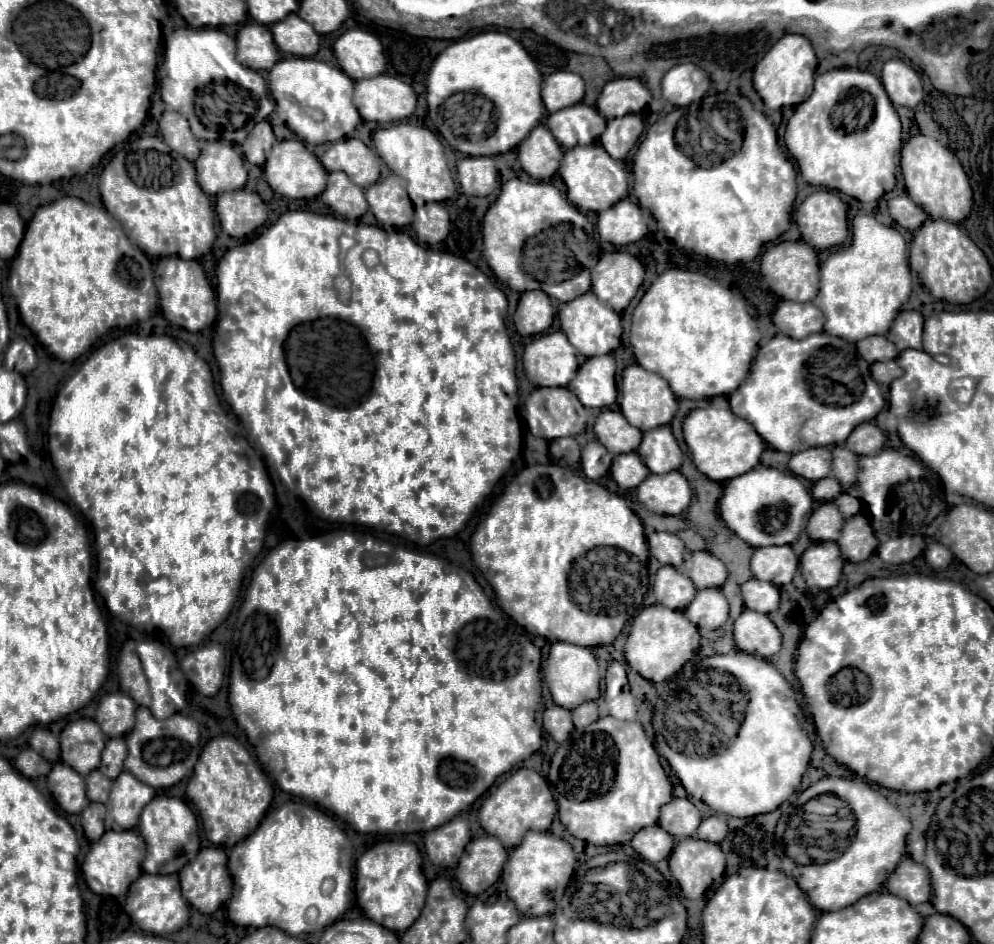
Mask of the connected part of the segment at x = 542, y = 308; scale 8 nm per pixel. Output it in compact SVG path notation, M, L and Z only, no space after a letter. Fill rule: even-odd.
M544 291L522 293L514 313L514 325L520 335L540 335L548 331L552 321L554 309L550 297L544 295Z

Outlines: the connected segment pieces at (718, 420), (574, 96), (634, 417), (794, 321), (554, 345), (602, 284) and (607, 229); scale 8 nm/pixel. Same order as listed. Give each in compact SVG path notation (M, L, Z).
M694 409L684 419L682 427L694 465L712 481L728 481L736 475L748 473L760 463L760 455L766 449L766 443L756 429L748 421L736 417L730 409Z
M556 71L544 79L542 101L550 113L576 105L582 101L582 97L584 97L584 79L576 73Z
M630 365L624 369L624 375L622 375L620 409L622 409L624 417L628 419L628 423L632 423L640 431L650 431L654 427L668 425L672 421L672 417L678 409L678 401L676 401L676 395L670 391L668 383L660 375L646 371L640 365Z
M782 301L772 321L780 333L792 339L804 339L812 333L822 331L824 327L824 315L818 307L814 307L814 303Z
M562 331L544 333L524 349L526 377L538 387L566 387L576 369L576 349Z
M612 251L612 253L602 253L598 265L592 269L592 293L608 307L612 307L614 311L622 313L630 301L636 297L638 287L644 281L644 267L642 263L632 257L630 253L622 253L622 251Z
M622 199L620 203L612 205L608 211L602 211L598 215L596 227L598 227L600 239L616 247L636 243L648 233L640 207L630 199Z

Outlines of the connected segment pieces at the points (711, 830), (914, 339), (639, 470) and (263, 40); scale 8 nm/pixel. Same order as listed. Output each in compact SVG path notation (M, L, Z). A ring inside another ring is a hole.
M712 815L700 823L696 837L706 839L710 843L720 843L726 837L726 833L728 833L726 819L722 815Z
M900 311L886 337L896 345L898 351L904 351L908 347L922 349L922 325L924 325L922 313Z
M636 453L616 455L610 471L620 489L634 489L650 475L648 467L644 467L640 455L636 455Z
M258 23L244 25L238 35L238 61L254 71L270 71L278 61L278 47L274 45L272 33Z

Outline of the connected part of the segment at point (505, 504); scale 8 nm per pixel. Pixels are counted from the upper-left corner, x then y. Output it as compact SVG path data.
M552 463L525 467L514 477L510 485L494 502L486 519L482 521L482 525L474 531L470 547L472 547L472 561L482 571L482 575L486 575L486 581L492 585L502 611L508 613L516 623L520 623L528 633L546 637L548 641L566 641L566 643L580 645L580 647L610 645L624 629L624 623L642 609L642 599L648 591L648 569L646 569L648 543L644 537L642 521L630 511L625 497L614 495L614 493L606 491L602 485Z

